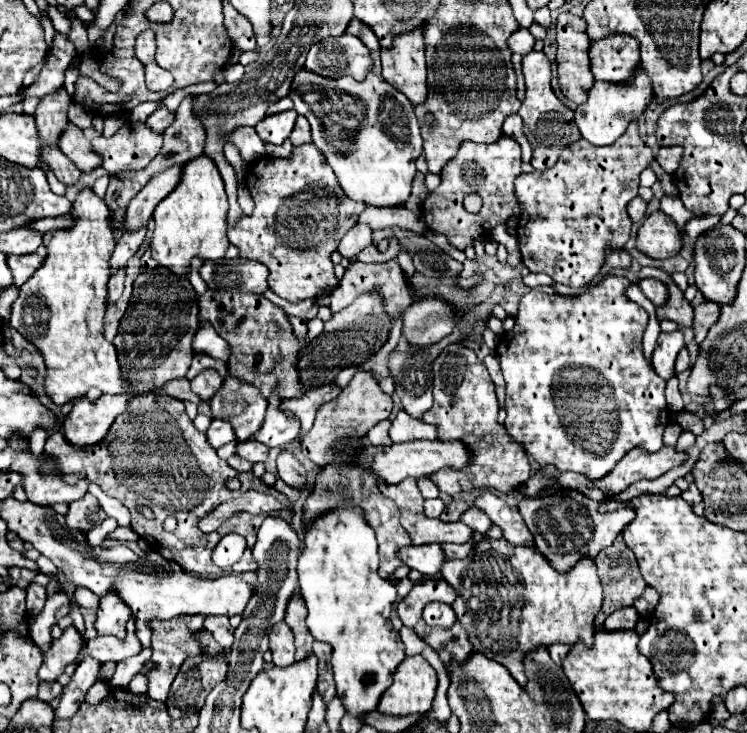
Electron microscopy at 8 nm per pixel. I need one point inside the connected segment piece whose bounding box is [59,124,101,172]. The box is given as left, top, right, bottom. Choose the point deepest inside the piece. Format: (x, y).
(73, 144)

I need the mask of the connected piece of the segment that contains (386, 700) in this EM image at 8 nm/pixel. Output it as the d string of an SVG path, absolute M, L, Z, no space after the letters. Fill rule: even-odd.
M423 656L405 658L393 674L393 684L379 702L381 714L407 716L431 710L437 690L437 674Z

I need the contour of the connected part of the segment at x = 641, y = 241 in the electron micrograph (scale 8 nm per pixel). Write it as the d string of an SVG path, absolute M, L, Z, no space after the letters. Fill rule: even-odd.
M659 210L641 224L635 248L649 258L671 258L681 250L681 234L675 222Z

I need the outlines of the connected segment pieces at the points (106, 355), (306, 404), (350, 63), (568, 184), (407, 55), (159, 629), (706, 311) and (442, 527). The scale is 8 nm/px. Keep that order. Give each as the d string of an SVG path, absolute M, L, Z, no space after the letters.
M81 190L77 196L71 214L75 216L73 228L69 232L49 232L43 238L47 246L45 264L21 286L21 294L13 304L11 328L23 334L43 356L47 374L45 374L45 394L57 404L63 406L77 398L83 398L89 388L97 386L107 394L125 392L127 384L121 384L121 366L117 362L117 350L103 336L103 318L107 310L107 282L111 276L109 258L115 248L115 232L109 228L109 208L103 204L93 190Z
M333 382L331 384L323 384L323 386L317 386L309 392L305 392L303 396L293 399L281 399L279 409L281 411L290 410L293 414L297 414L301 418L301 436L307 434L307 430L313 426L313 418L315 418L315 412L321 404L325 402L331 402L339 396L341 388L335 386Z
M351 34L339 38L325 38L307 52L305 68L315 74L325 74L325 78L353 76L355 80L365 80L373 68L369 48Z
M637 118L629 124L627 132L609 144L609 148L593 148L587 140L579 140L565 148L553 168L543 172L535 170L531 174L521 174L515 180L515 192L523 206L523 214L517 224L517 240L523 254L523 264L531 272L549 274L555 282L583 288L599 274L605 264L605 248L611 242L627 242L630 238L632 220L625 210L627 202L637 196L639 174L655 160L651 148L641 140Z
M421 28L393 40L393 50L381 50L383 78L395 90L405 94L411 104L425 102L427 96L427 70L425 70L425 44Z
M175 616L169 620L151 620L149 628L153 632L151 636L151 646L153 646L153 662L157 664L157 668L153 668L153 672L149 672L148 691L150 698L153 700L165 702L168 698L171 682L175 680L181 664L191 658L197 656L201 652L201 648L197 648L197 642L193 640L193 632L197 632L197 628L203 628L203 620L205 616Z
M703 302L701 306L695 306L695 320L693 320L693 332L695 332L695 342L697 346L701 346L701 342L705 340L709 328L717 322L721 308L717 304L709 304Z
M405 480L397 486L379 484L379 490L383 496L391 498L399 512L401 512L401 526L409 532L413 544L443 544L443 542L455 542L465 544L473 536L473 530L463 524L445 524L437 518L427 518L423 514L423 498L417 490L415 480Z

